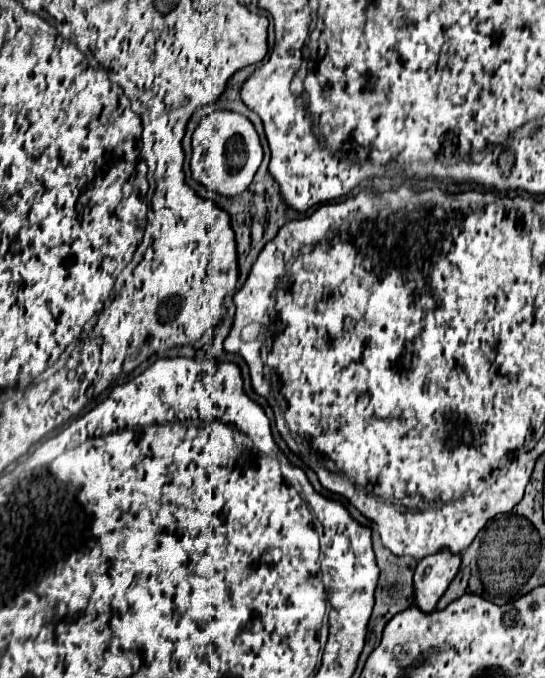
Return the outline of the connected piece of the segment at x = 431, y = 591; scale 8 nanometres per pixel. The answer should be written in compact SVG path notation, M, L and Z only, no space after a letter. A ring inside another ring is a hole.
M449 551L421 559L415 569L415 605L427 613L433 611L439 597L457 575L459 565L461 555L449 555Z

